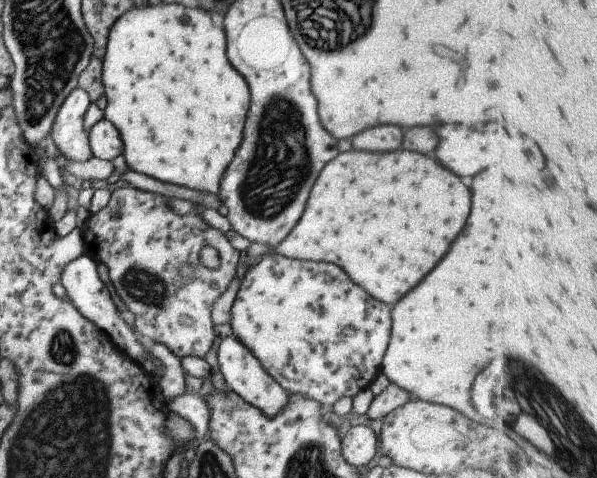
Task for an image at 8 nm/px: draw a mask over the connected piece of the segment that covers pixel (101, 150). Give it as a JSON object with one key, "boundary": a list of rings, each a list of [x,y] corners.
{"boundary":[[[104,118],[87,131],[87,140],[93,157],[111,161],[121,154],[123,143],[117,129]]]}

